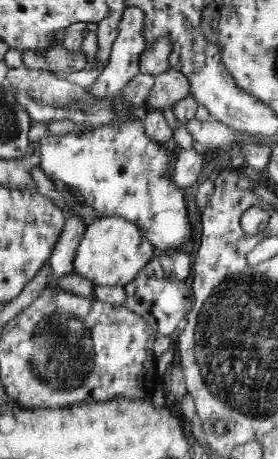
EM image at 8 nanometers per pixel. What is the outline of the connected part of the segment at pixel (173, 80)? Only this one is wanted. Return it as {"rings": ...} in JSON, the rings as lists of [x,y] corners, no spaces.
{"rings":[[[167,69],[153,78],[153,86],[145,98],[146,110],[165,108],[174,106],[183,100],[189,92],[189,81],[185,75],[181,75],[175,69]]]}

